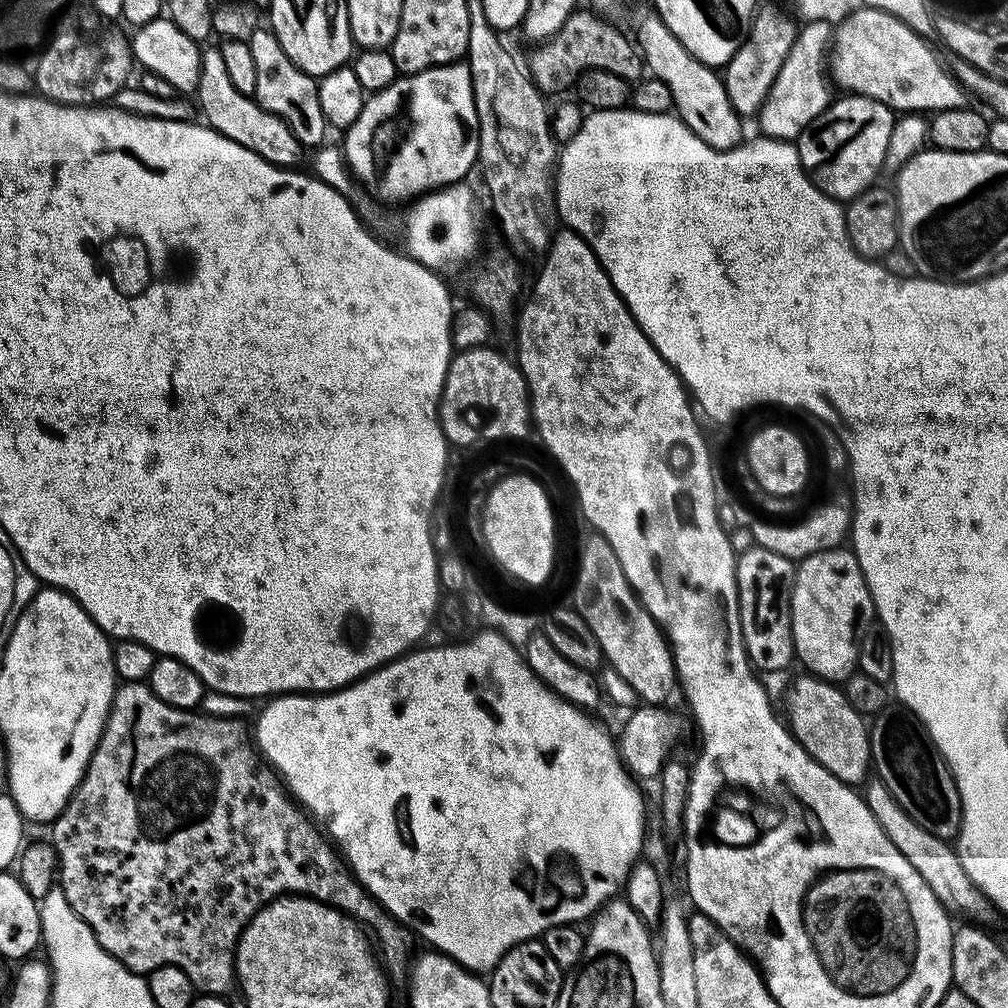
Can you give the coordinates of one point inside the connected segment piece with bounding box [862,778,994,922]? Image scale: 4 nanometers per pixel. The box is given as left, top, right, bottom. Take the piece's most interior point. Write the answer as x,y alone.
938,863

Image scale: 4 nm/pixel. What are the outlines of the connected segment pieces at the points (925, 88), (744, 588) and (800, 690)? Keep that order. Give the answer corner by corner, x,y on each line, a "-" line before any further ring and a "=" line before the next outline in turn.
863,6
835,25
826,68
837,89
877,100
900,114
935,114
965,107
963,86
928,43
894,14
=
754,546
736,557
736,582
750,582
736,584
738,598
750,598
750,602
760,596
776,600
776,604
772,604
770,610
756,610
760,612
756,614
756,618
748,618
750,614
746,614
756,606
748,606
748,600
738,600
744,648
748,651
748,659
753,669
761,673
780,672
794,664
796,647
792,641
792,582
795,578
796,564
782,554
774,554
774,550
=
803,674
788,688
784,708
788,711
786,724
801,746
834,778
843,784
860,786
869,779
872,768
870,728
865,717
844,697
843,687
822,680
819,676

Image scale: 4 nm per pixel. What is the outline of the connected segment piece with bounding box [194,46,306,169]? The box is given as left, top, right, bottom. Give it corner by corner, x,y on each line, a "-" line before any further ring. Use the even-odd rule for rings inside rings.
205,47
200,53
200,81
194,93
200,99
200,112
203,123
218,134
238,142
238,146
246,146
254,150
266,162
278,165
279,168
295,169
296,164
306,152
305,145
290,130
290,126
282,118
270,114
253,97
234,90
234,82
226,70
219,47

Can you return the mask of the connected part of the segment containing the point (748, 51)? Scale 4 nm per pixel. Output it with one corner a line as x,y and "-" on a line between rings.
761,7
753,16
748,37
722,72
730,106
734,106
740,117
755,117
759,113
760,107
766,102
766,94
770,94
770,86
774,86
774,78
778,78
778,70
782,70
782,62
786,62
786,54
790,54
797,31
798,24
780,8

